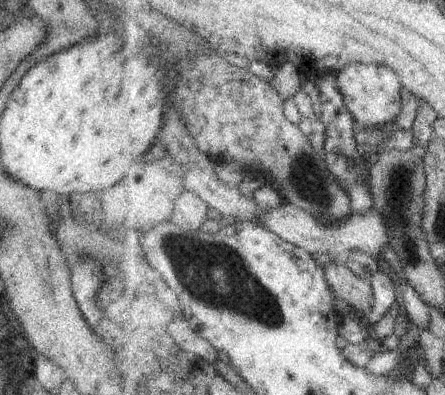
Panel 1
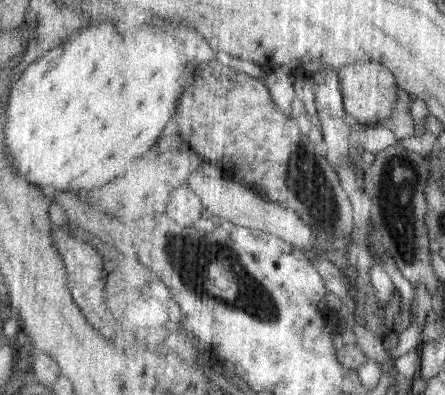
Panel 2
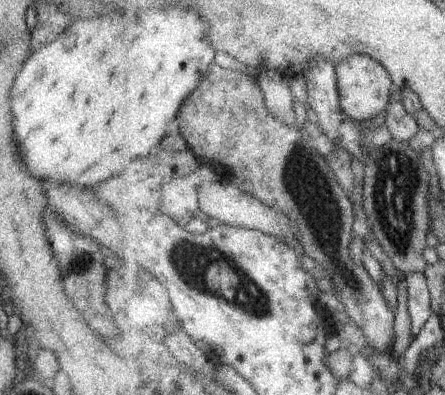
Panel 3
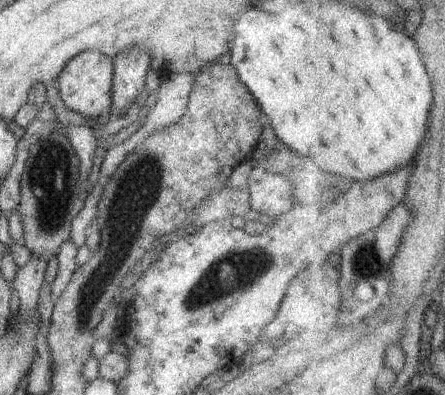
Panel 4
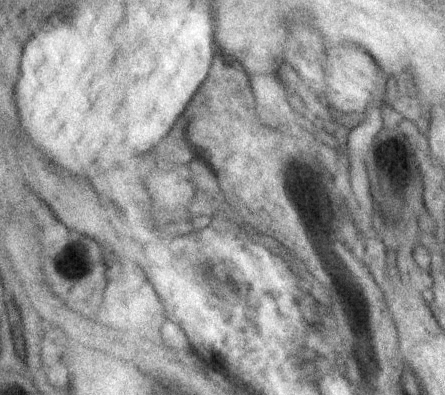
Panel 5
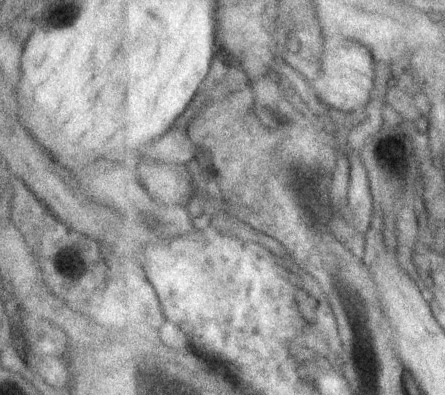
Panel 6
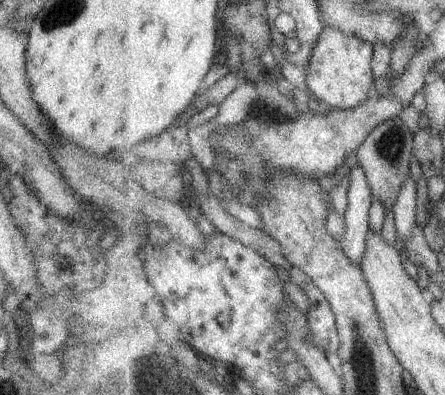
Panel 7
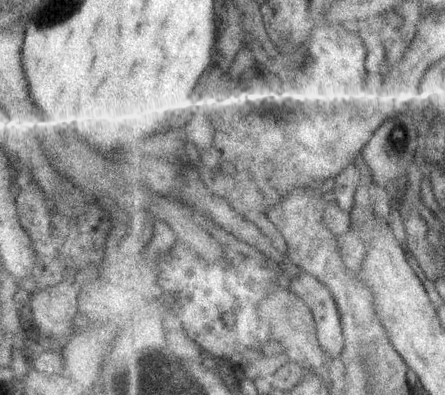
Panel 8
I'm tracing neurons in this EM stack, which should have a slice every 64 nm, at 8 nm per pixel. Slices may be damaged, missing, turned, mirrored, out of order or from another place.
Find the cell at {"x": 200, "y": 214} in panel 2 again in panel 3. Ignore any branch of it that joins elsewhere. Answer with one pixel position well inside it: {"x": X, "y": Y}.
{"x": 181, "y": 200}

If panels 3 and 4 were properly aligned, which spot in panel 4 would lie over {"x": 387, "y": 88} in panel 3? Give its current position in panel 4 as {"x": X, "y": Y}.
{"x": 57, "y": 88}

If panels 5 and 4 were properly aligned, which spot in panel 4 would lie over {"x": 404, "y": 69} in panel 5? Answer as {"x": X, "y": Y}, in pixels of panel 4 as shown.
{"x": 40, "y": 69}

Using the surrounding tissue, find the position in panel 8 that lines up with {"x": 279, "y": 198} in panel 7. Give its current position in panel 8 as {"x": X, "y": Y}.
{"x": 284, "y": 197}

